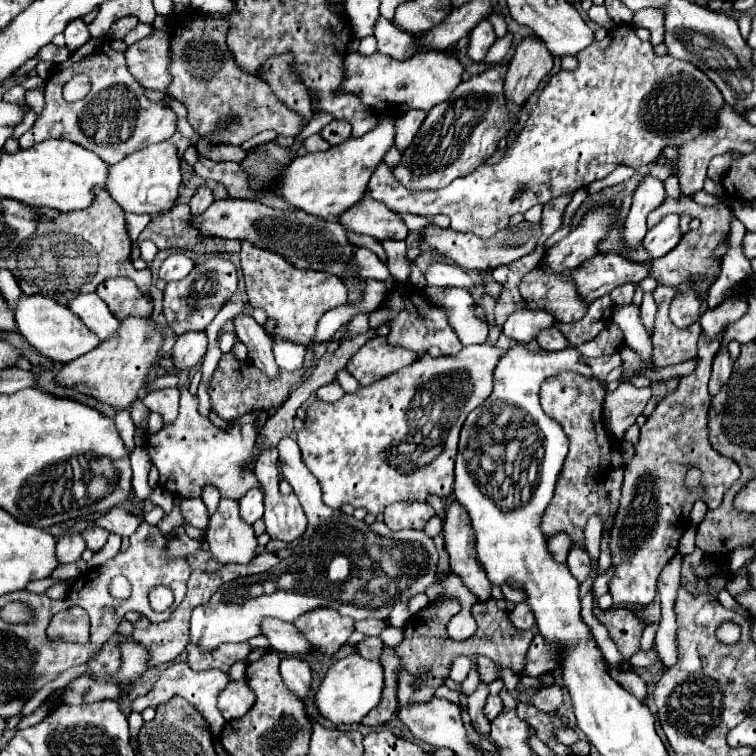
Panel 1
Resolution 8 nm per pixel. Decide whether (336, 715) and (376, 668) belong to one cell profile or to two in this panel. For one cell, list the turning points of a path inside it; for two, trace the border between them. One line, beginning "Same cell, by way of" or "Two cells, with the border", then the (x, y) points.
Same cell, by way of (353, 691)

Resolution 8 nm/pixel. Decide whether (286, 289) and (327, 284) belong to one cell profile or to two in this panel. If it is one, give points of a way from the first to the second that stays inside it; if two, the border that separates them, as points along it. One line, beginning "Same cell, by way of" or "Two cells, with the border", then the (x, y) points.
Same cell, by way of (323, 289)

